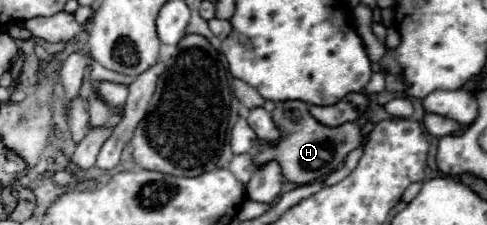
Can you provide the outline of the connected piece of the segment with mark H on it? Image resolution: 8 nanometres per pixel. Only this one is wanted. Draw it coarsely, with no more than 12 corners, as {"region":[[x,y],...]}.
{"region":[[280,102],[278,144],[254,166],[276,160],[294,184],[326,178],[360,144],[360,126],[320,124],[306,102]]}

